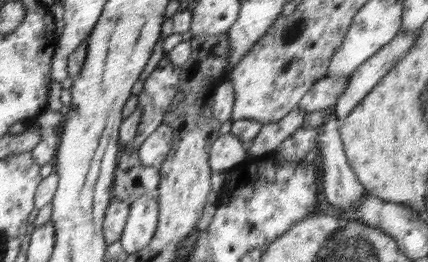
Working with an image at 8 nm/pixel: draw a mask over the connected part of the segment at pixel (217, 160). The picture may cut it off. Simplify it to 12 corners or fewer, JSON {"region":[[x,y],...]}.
{"region":[[232,132],[209,150],[211,171],[227,171],[246,160],[244,142]]}

